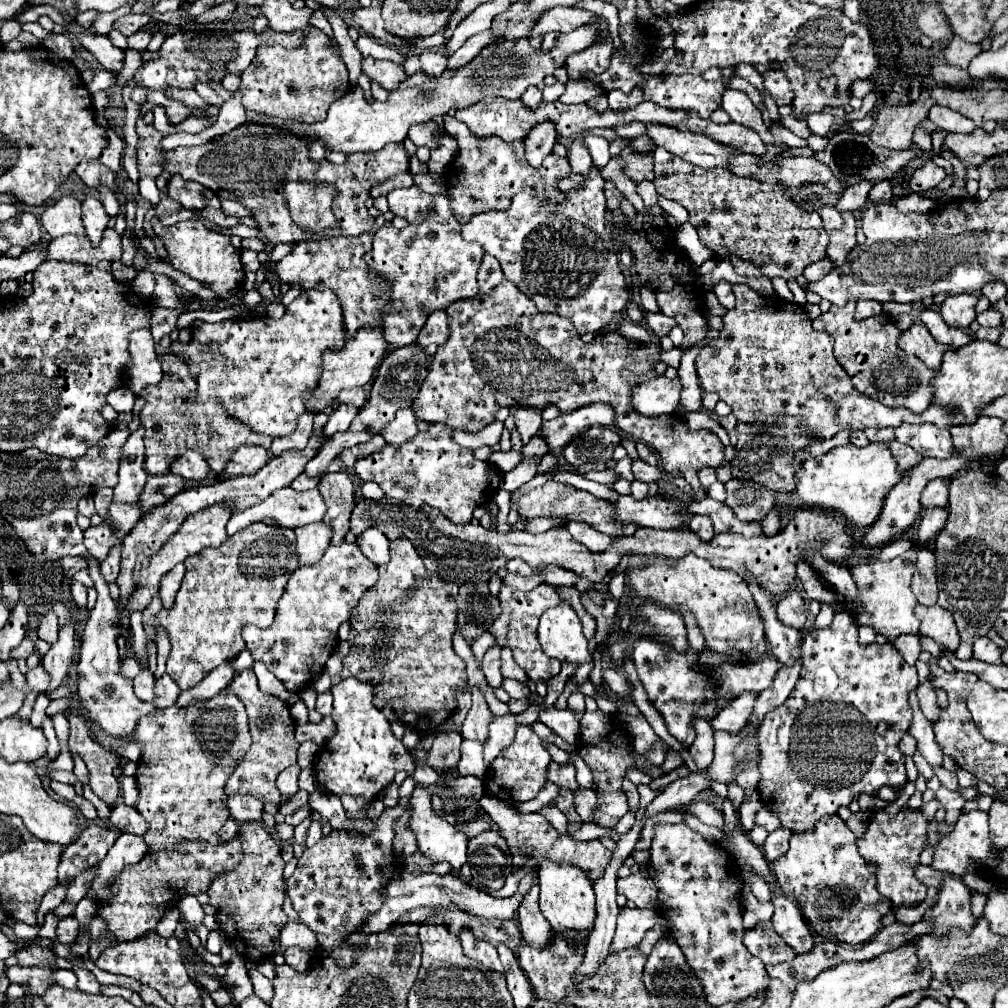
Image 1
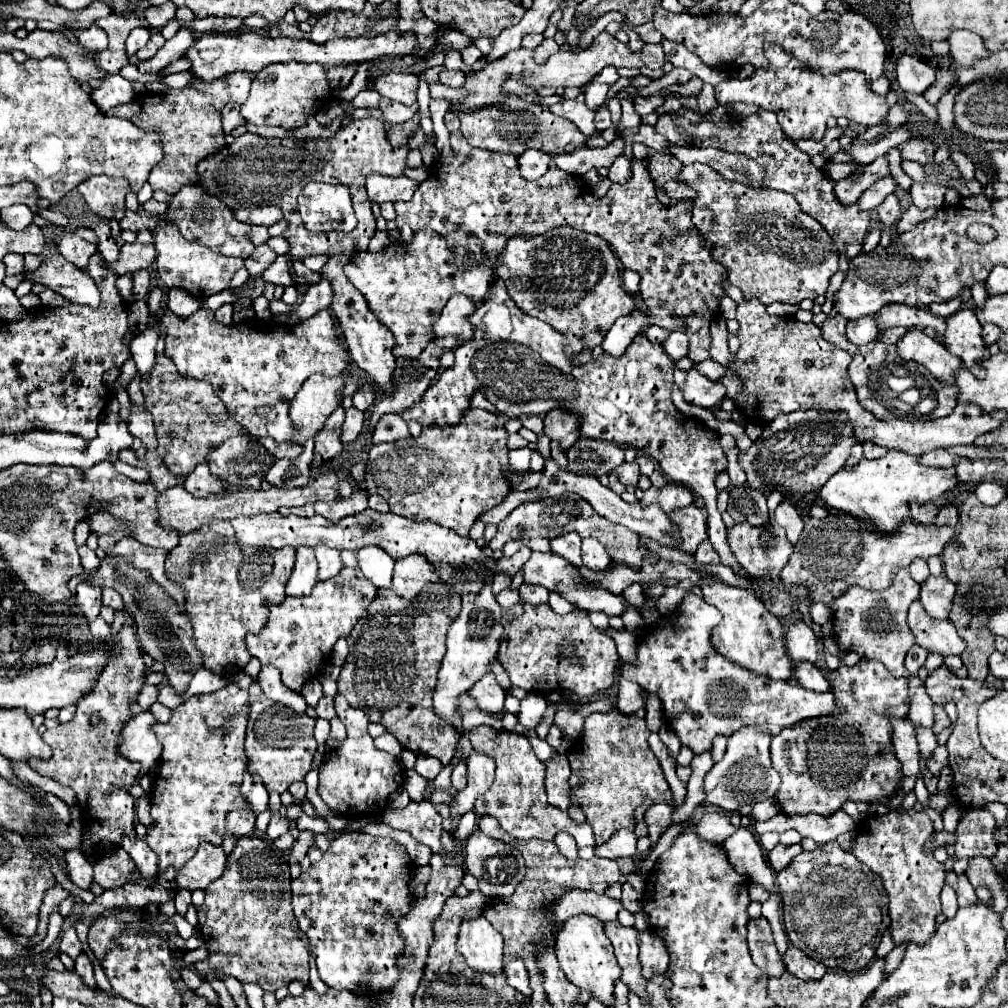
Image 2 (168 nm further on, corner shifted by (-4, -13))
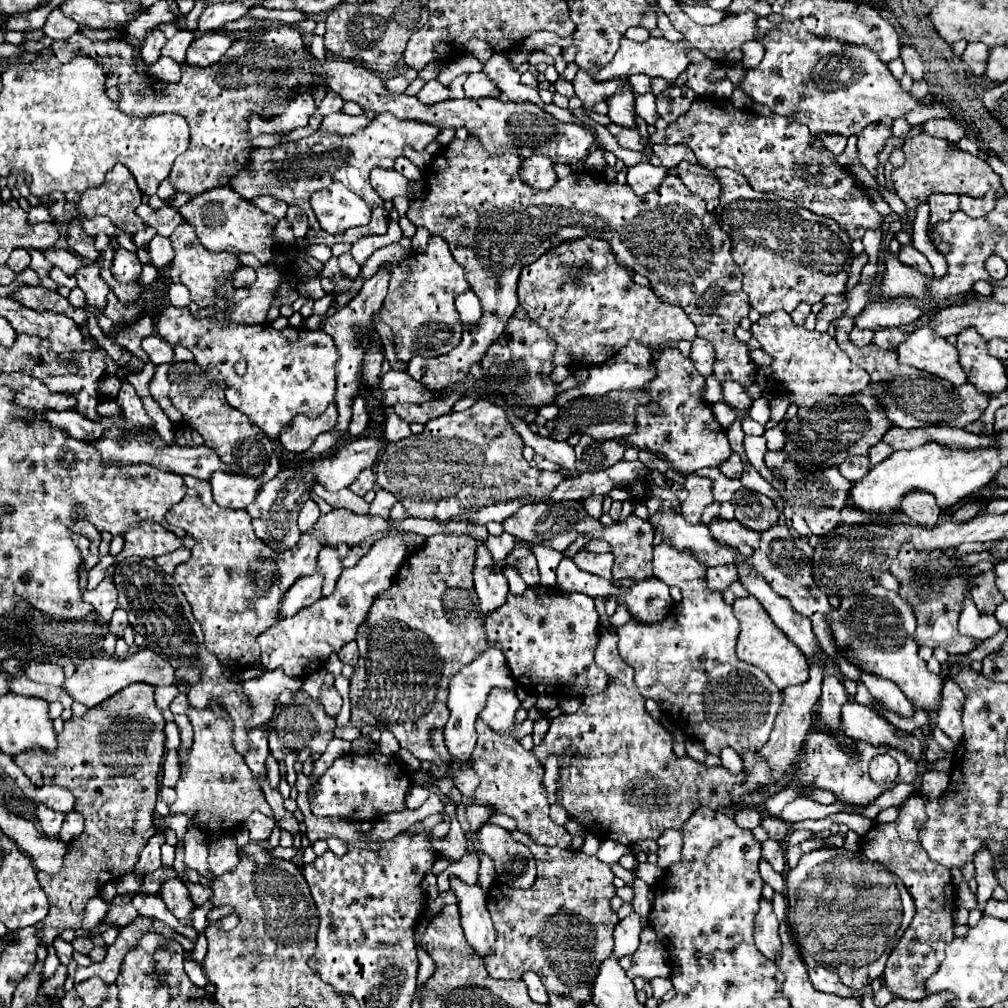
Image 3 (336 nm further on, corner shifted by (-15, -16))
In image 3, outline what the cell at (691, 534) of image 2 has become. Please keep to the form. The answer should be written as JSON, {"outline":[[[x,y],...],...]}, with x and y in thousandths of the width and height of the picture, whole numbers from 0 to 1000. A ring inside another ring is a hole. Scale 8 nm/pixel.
{"outline":[[[709,512],[703,518],[703,528],[711,538],[721,540],[721,542],[741,540],[747,546],[753,544],[753,530],[745,528],[743,524],[737,524],[737,520],[733,520],[731,516],[715,516]]]}

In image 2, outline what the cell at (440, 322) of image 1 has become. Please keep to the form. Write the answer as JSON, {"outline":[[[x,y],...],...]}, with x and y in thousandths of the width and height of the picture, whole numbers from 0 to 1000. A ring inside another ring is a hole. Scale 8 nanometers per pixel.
{"outline":[[[448,293],[444,303],[438,307],[437,318],[433,318],[433,336],[442,332],[452,332],[456,340],[464,338],[470,330],[468,320],[464,314],[472,309],[472,303],[460,293]]]}

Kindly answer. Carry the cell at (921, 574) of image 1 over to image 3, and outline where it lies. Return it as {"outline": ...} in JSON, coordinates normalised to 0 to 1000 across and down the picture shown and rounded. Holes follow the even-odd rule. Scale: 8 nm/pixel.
{"outline":[[[959,589],[955,595],[955,603],[951,609],[951,627],[969,635],[979,635],[991,627],[991,617],[987,611],[975,611],[971,609],[967,597]]]}

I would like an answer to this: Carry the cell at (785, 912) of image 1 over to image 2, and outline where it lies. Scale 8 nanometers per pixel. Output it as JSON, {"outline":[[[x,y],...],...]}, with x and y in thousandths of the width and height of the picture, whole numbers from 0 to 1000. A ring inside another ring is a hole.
{"outline":[[[782,939],[780,947],[778,947],[778,957],[780,961],[790,967],[792,971],[798,971],[798,973],[804,973],[804,971],[815,971],[817,965],[819,965],[819,959],[808,951],[804,951],[802,947],[798,947],[794,941],[790,939]]]}

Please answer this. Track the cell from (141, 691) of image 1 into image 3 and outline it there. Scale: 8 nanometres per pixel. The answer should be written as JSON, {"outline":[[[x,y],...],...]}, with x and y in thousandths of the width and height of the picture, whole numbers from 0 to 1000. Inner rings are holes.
{"outline":[[[164,681],[164,683],[154,683],[154,696],[160,704],[166,704],[170,694],[178,688],[176,681]]]}

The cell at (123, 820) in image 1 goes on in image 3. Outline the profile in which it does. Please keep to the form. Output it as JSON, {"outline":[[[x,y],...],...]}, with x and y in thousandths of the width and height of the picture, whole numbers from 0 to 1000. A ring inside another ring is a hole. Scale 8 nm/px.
{"outline":[[[178,871],[162,873],[158,889],[162,891],[162,895],[166,897],[166,901],[172,909],[176,909],[180,915],[188,913],[188,905],[193,901],[193,897],[188,891],[188,885],[186,885],[184,877]]]}

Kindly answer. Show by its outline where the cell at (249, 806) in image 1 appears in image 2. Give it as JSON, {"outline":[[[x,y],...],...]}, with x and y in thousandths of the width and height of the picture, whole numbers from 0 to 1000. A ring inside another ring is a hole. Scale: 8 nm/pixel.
{"outline":[[[246,761],[242,767],[242,775],[240,775],[238,785],[252,807],[260,807],[266,803],[266,785],[262,783],[262,777],[246,765]]]}

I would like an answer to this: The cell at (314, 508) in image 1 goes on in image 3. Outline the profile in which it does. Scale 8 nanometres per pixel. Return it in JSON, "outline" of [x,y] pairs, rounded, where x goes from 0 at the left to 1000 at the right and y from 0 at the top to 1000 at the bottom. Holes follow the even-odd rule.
{"outline":[[[305,496],[305,498],[301,500],[301,504],[297,506],[297,526],[301,528],[301,526],[309,524],[309,522],[314,518],[316,510],[318,510],[318,508],[316,508],[314,500],[313,500],[311,496]]]}

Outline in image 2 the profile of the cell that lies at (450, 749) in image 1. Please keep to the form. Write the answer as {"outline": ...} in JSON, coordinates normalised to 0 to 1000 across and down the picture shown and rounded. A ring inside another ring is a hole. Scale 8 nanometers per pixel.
{"outline":[[[339,826],[335,828],[327,842],[319,848],[317,854],[310,856],[306,864],[300,864],[296,872],[290,874],[290,900],[292,900],[292,908],[294,908],[294,914],[296,914],[296,920],[306,928],[308,932],[308,945],[312,947],[312,953],[313,953],[313,959],[315,959],[315,965],[317,965],[317,971],[329,979],[329,981],[345,981],[353,987],[367,987],[367,985],[383,985],[383,983],[389,983],[393,973],[395,973],[395,949],[401,945],[401,930],[397,928],[395,924],[395,914],[399,910],[405,908],[407,900],[409,900],[409,894],[411,894],[411,888],[407,886],[407,866],[409,866],[409,852],[407,848],[403,846],[401,838],[393,836],[391,832],[387,830],[369,830],[369,828],[361,828],[361,826]]]}

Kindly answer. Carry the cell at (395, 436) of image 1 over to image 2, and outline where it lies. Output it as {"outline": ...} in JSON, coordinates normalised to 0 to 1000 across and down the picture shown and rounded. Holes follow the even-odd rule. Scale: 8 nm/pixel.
{"outline":[[[379,412],[375,422],[371,424],[369,439],[385,439],[395,436],[405,436],[407,428],[403,424],[403,418],[397,412]]]}

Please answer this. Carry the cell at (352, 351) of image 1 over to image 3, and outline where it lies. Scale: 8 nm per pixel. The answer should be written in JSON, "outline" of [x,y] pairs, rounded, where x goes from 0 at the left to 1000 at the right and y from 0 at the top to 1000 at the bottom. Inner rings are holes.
{"outline":[[[328,399],[316,415],[305,415],[301,411],[293,413],[289,423],[277,433],[277,438],[283,442],[283,446],[299,450],[313,438],[316,431],[330,427],[332,419],[334,419],[334,405],[332,399]]]}

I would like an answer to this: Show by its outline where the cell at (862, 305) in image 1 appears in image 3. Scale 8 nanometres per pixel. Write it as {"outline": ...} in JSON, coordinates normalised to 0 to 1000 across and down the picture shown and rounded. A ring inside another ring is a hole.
{"outline":[[[846,325],[842,329],[842,337],[850,343],[858,343],[858,341],[864,341],[866,339],[866,331],[868,327],[854,327],[854,325]]]}

